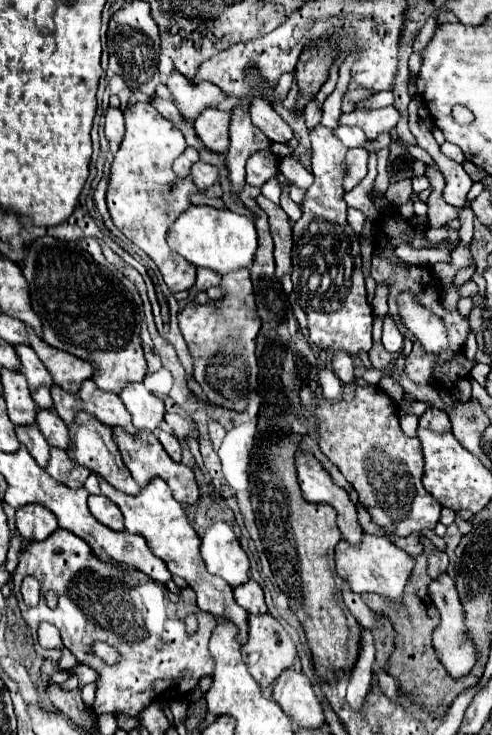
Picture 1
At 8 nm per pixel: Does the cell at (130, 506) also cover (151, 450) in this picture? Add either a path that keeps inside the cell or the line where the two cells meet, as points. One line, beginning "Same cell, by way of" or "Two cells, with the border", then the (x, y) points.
Two cells, with the border (141, 488), (146, 488), (152, 482), (152, 479), (163, 479), (168, 484), (168, 487), (170, 487), (170, 489), (172, 490), (174, 497), (184, 507)

